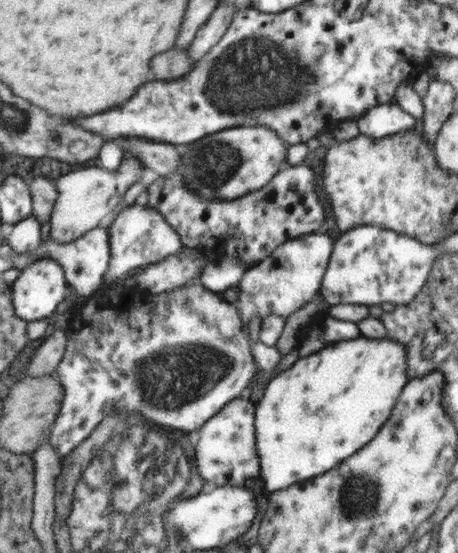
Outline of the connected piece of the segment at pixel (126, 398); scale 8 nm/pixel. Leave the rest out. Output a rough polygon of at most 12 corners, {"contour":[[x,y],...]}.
{"contour":[[197,282],[96,293],[68,322],[50,437],[138,413],[195,435],[258,373]]}

